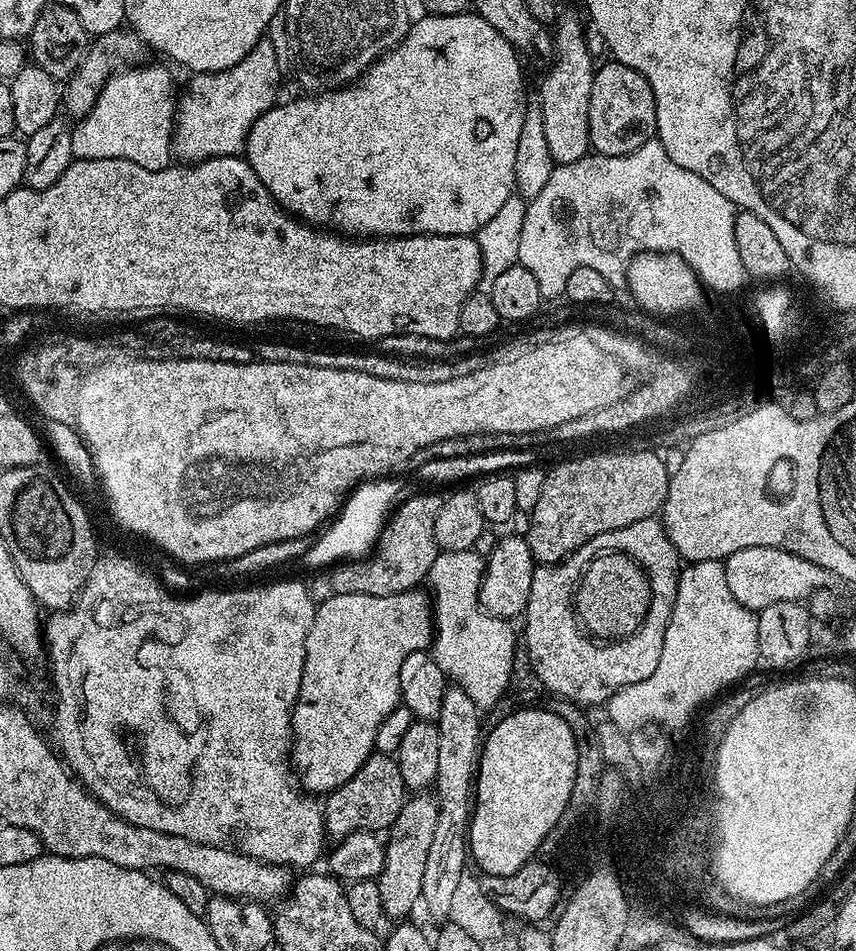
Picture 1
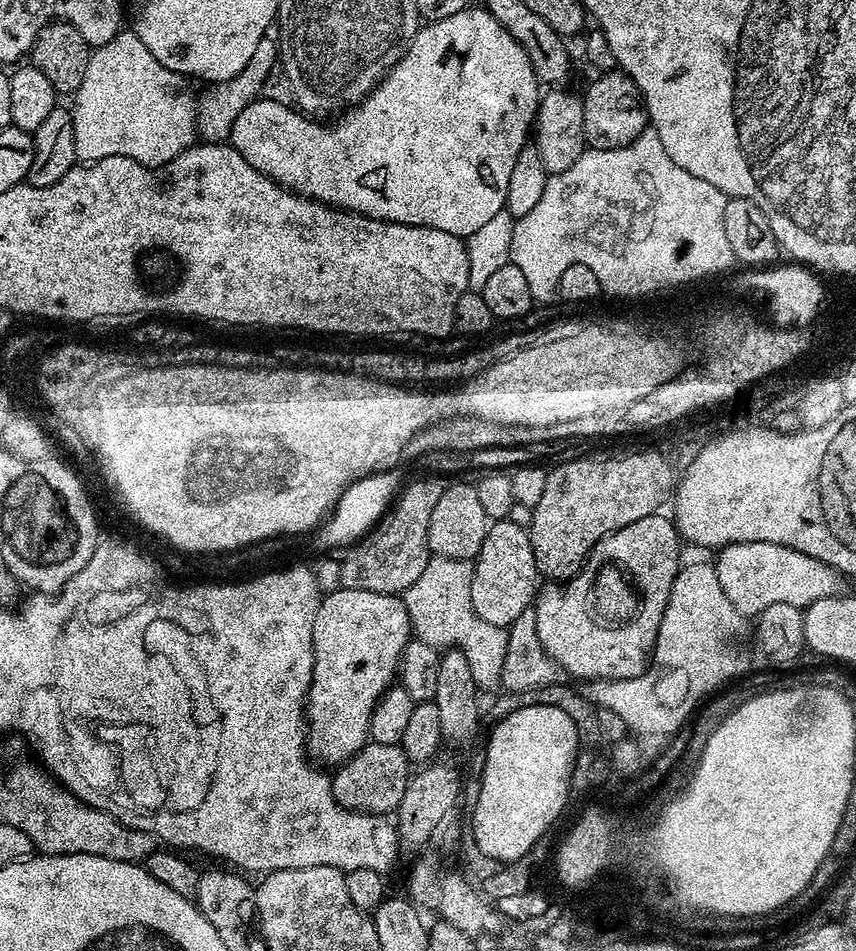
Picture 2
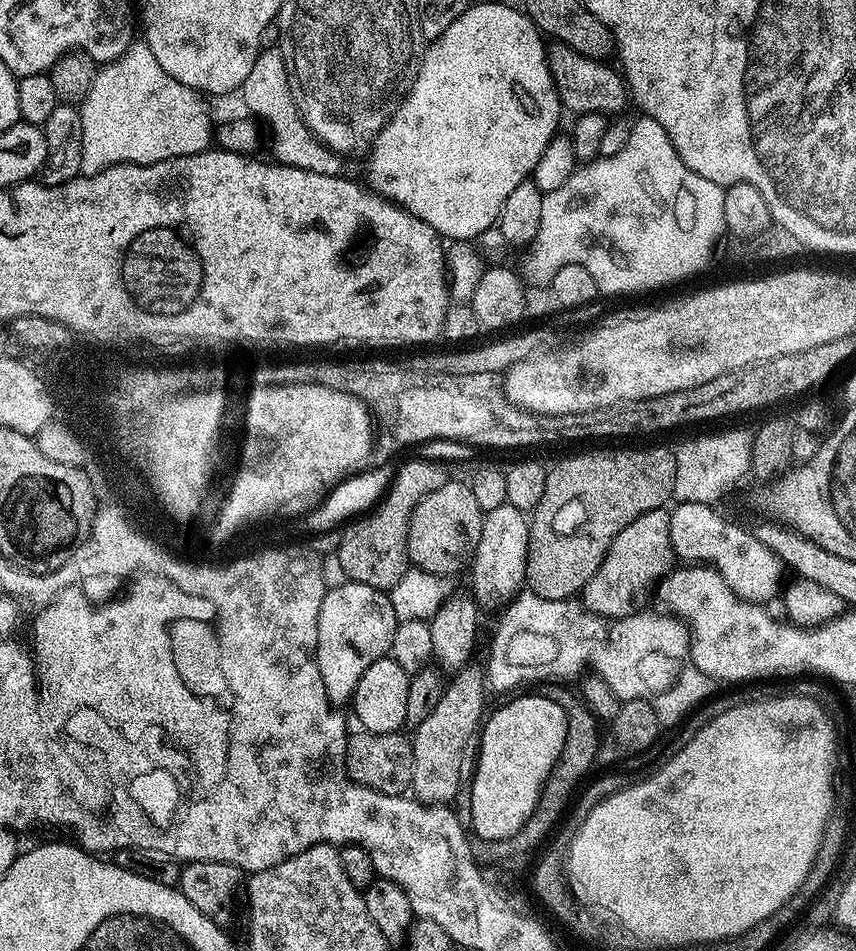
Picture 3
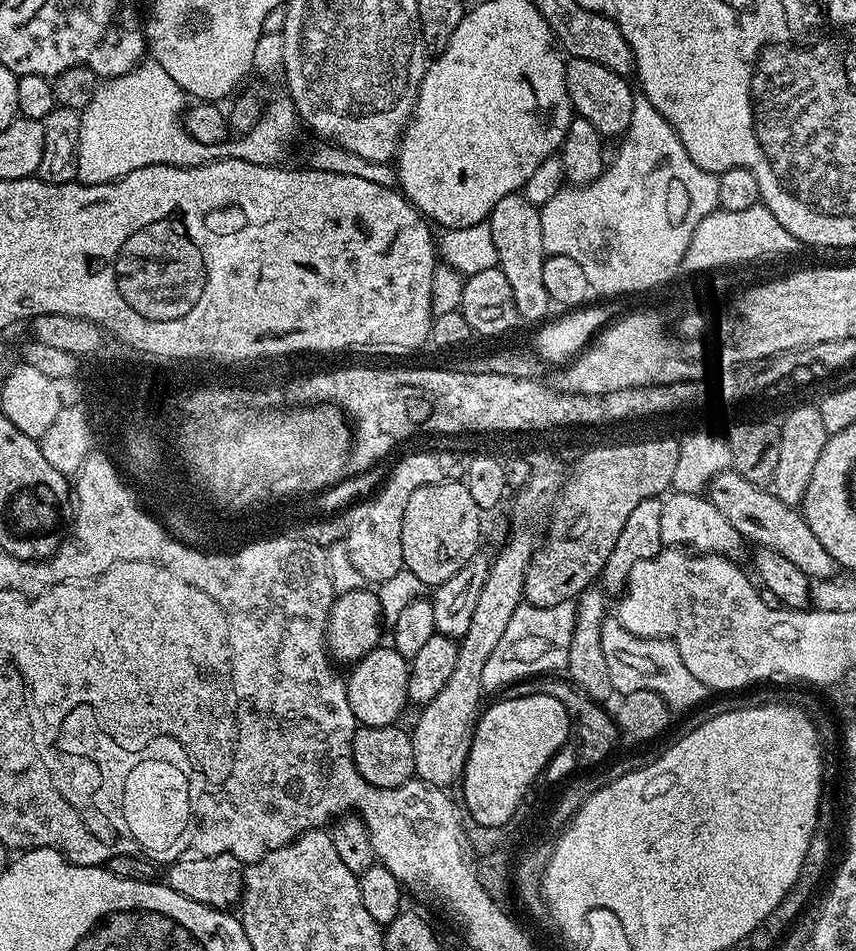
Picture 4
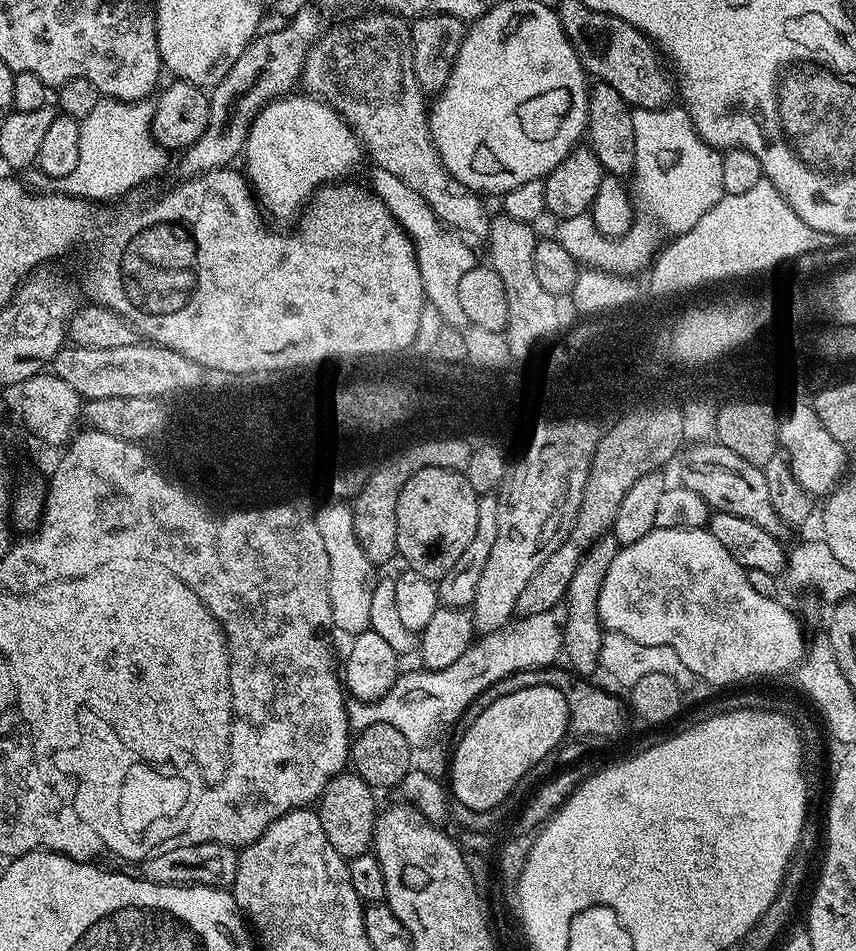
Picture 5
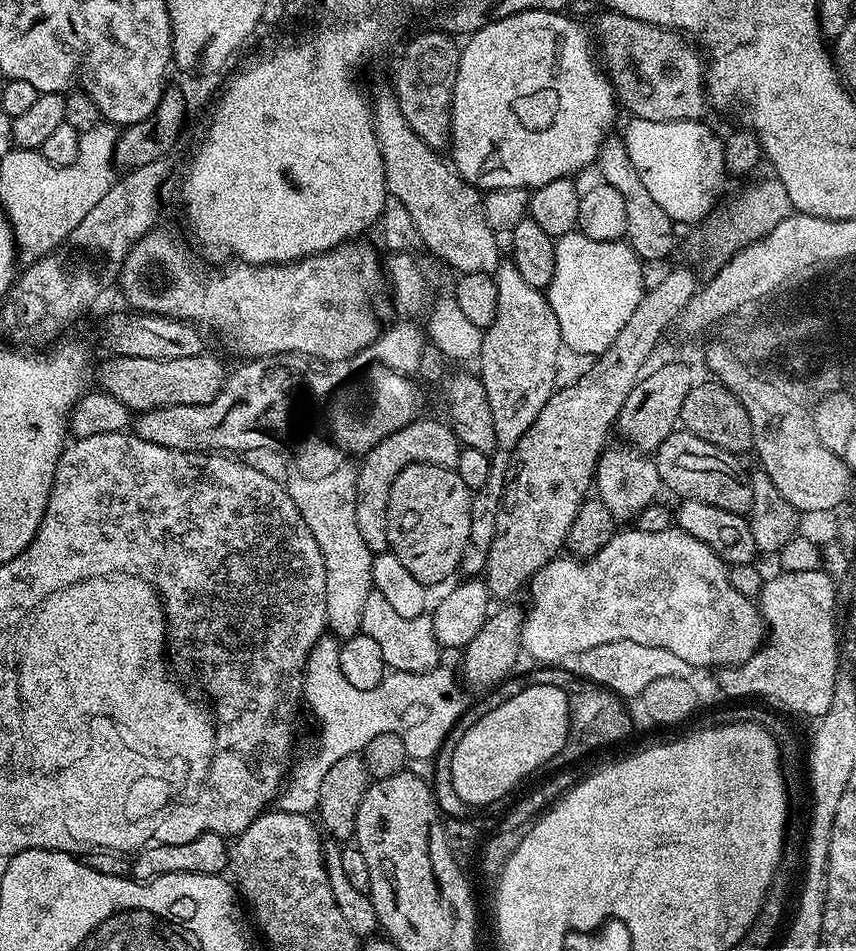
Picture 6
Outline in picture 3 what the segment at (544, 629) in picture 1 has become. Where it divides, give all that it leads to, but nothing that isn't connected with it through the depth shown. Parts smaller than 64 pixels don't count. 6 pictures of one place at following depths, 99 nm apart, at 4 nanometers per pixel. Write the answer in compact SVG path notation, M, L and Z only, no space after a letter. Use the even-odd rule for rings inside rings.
M667 507L658 510L650 510L650 514L642 514L642 518L634 518L634 522L630 522L630 526L626 526L626 530L622 530L622 534L618 534L618 538L614 538L614 542L610 542L610 550L606 554L606 558L598 570L594 574L594 578L589 582L587 591L589 593L596 592L596 596L604 604L609 604L612 608L624 608L620 610L628 610L632 604L632 600L628 595L631 594L632 588L636 592L640 592L643 588L655 589L660 581L673 571L674 553L672 551L670 540L670 516Z

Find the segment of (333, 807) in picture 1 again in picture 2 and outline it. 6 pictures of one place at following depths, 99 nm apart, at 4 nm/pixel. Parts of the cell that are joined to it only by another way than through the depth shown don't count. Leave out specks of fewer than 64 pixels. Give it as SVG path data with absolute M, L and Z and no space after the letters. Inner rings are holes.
M369 742L339 765L331 773L330 779L332 793L341 807L347 808L350 812L368 812L371 816L387 817L395 813L397 806L402 802L402 794L406 794L410 765L399 744Z

